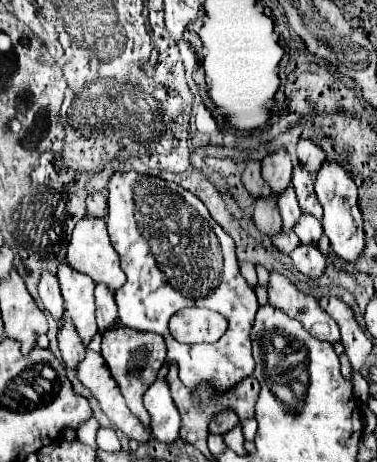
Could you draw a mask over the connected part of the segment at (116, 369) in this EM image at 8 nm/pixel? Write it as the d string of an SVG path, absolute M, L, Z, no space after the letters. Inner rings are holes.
M133 329L107 331L101 341L101 355L105 357L105 363L107 363L113 379L117 381L119 391L127 401L127 407L143 425L149 427L149 413L143 407L143 393L157 379L157 373L165 361L163 337L157 333L145 333L145 331L133 331Z

